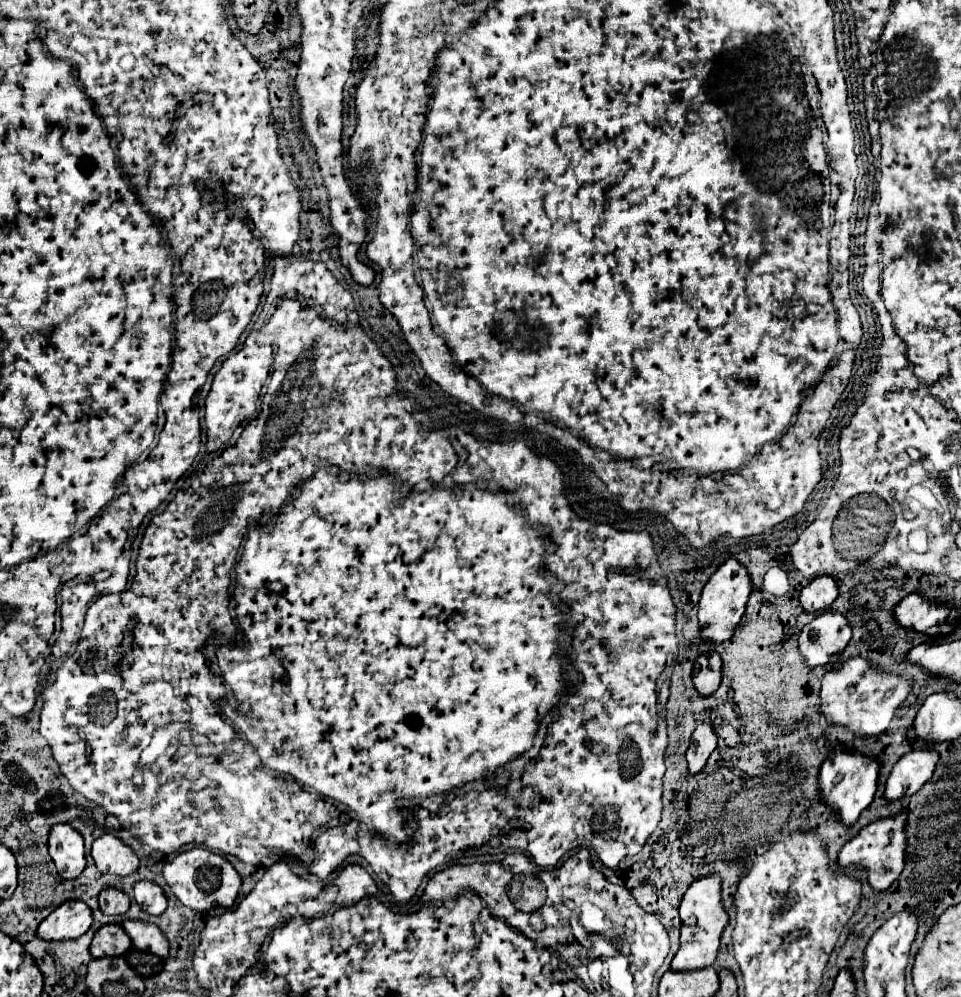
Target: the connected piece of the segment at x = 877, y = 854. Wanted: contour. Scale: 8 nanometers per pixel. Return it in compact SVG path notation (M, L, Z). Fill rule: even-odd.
M897 815L895 819L879 819L869 823L853 837L839 853L837 867L861 867L869 877L869 885L873 891L887 891L891 883L901 875L903 861L905 861L905 815Z

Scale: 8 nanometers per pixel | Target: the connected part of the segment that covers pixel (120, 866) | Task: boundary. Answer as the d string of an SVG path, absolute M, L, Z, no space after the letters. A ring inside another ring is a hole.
M103 835L103 837L95 839L91 855L101 873L127 877L127 875L135 873L139 867L137 855L121 839L117 839L113 835Z

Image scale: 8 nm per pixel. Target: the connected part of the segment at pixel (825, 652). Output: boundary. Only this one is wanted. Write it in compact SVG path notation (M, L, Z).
M823 613L819 617L815 617L799 635L799 653L803 655L803 659L807 661L809 667L819 667L819 665L827 665L831 661L831 657L839 655L847 643L851 639L851 627L847 623L847 619L841 613Z

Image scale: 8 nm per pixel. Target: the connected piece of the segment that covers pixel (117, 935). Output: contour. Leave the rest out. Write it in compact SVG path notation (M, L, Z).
M105 925L101 927L93 941L91 941L91 955L95 959L99 957L117 957L117 955L123 955L125 951L129 951L131 947L131 939L129 935L123 931L121 925Z

